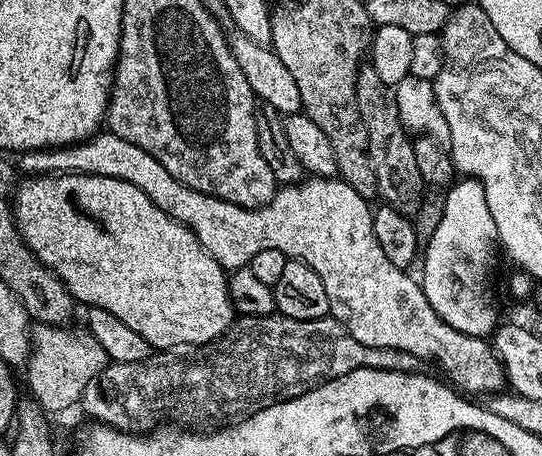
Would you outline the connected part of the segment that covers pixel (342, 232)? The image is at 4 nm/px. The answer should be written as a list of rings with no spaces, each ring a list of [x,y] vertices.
[[[99,132],[85,142],[72,146],[28,150],[21,155],[21,158],[20,170],[21,173],[23,170],[23,175],[26,176],[77,172],[112,176],[116,180],[136,184],[136,188],[140,188],[140,192],[144,192],[144,196],[148,196],[148,200],[152,200],[152,204],[156,204],[160,212],[164,212],[182,226],[187,226],[198,237],[208,256],[212,256],[212,260],[219,262],[227,272],[249,267],[252,258],[264,249],[278,249],[290,260],[308,264],[308,268],[312,268],[312,272],[320,276],[320,281],[324,283],[324,292],[328,292],[330,314],[352,336],[356,336],[360,344],[368,344],[376,348],[396,348],[404,352],[412,352],[416,360],[422,361],[423,358],[426,362],[435,362],[459,391],[470,396],[475,396],[474,394],[493,396],[507,385],[506,372],[494,346],[486,338],[472,336],[447,322],[430,303],[430,298],[424,296],[421,285],[415,279],[413,282],[407,271],[396,268],[396,264],[392,264],[392,260],[384,256],[384,248],[380,248],[376,240],[371,203],[361,198],[347,182],[342,181],[341,177],[310,176],[297,184],[283,185],[267,206],[251,208],[237,206],[219,198],[209,198],[206,194],[196,192],[196,188],[188,188],[184,183],[177,182],[172,172],[168,172],[168,168],[164,168],[164,164],[156,160],[156,156],[109,132]]]

